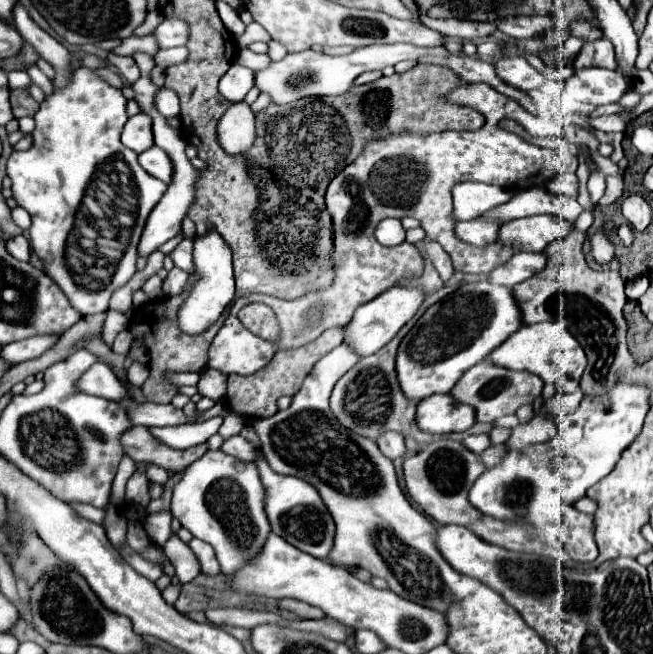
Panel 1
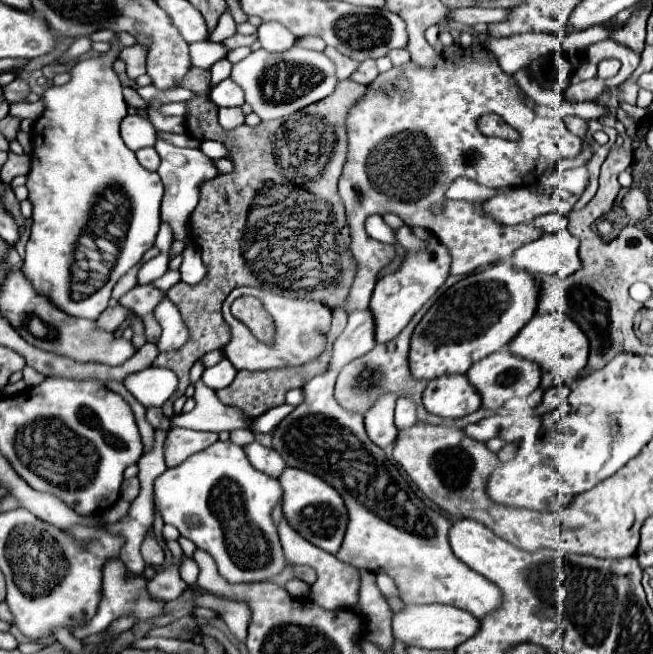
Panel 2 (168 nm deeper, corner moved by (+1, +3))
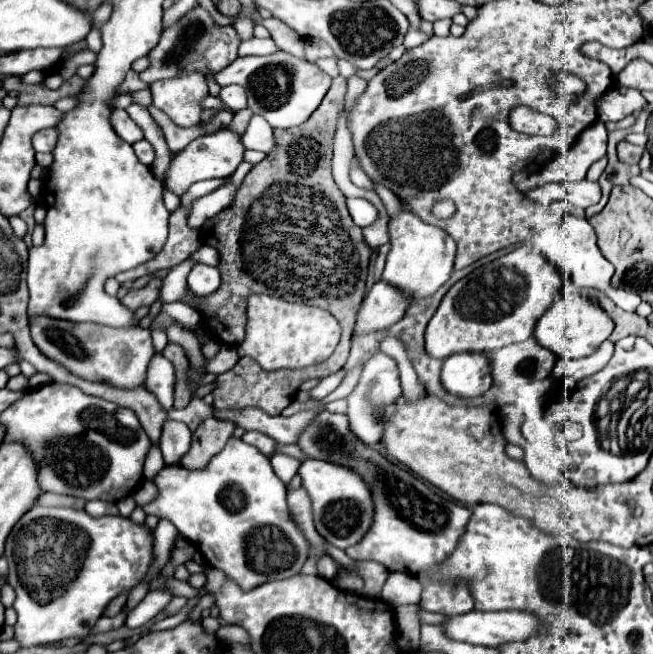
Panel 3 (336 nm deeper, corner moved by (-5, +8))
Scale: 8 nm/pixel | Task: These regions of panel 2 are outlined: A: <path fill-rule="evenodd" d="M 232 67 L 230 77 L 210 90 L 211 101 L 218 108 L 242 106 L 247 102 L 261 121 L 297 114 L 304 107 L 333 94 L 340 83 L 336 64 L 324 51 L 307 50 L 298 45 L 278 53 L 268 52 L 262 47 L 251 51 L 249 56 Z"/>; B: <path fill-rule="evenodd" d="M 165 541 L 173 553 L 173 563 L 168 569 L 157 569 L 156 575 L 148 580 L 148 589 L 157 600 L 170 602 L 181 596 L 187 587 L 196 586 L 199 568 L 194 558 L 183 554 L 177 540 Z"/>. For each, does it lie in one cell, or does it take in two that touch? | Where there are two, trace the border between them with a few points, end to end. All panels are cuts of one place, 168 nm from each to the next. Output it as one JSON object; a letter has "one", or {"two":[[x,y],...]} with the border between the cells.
{"A":{"two":[[229,77],[244,91],[244,99],[246,101]]},"B":{"two":[[183,554],[177,563],[177,569],[180,578],[188,586]]}}

